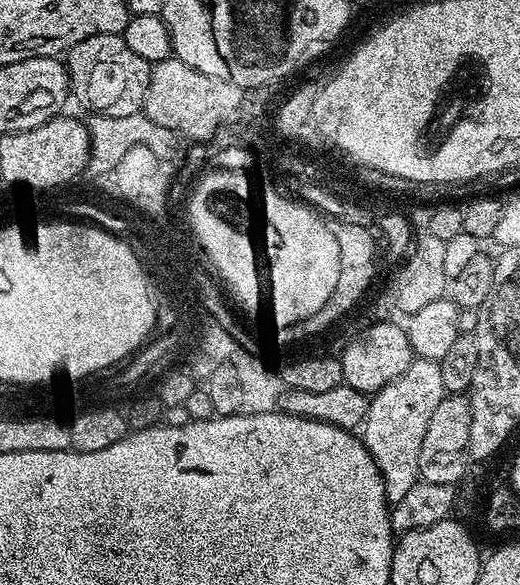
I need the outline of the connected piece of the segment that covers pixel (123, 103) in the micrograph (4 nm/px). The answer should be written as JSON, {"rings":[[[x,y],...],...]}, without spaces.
{"rings":[[[97,34],[80,40],[68,51],[68,69],[73,85],[86,97],[91,111],[108,117],[143,113],[148,102],[151,63],[133,50],[120,34]]]}

